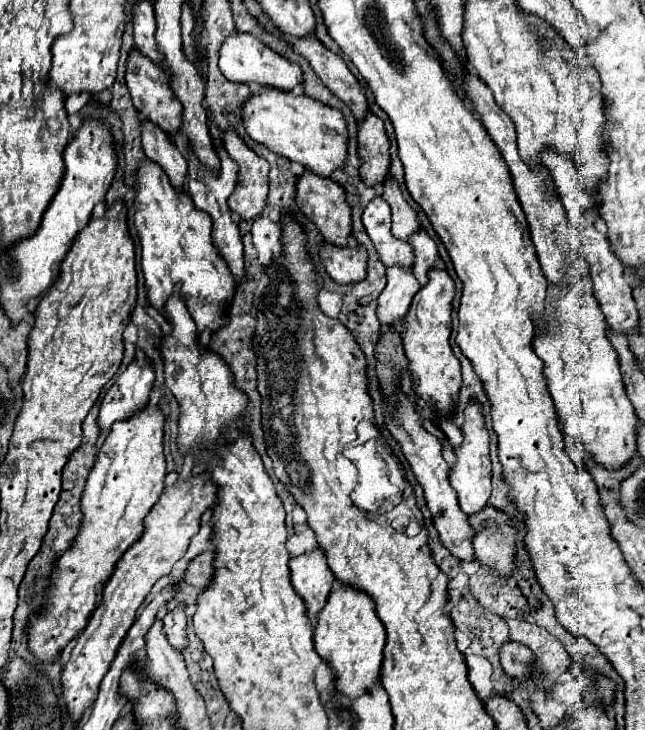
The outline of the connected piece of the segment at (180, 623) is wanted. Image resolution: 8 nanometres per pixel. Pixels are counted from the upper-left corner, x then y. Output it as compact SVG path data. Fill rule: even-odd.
M180 606L172 612L168 612L162 618L164 630L166 630L166 640L170 642L170 646L174 646L174 650L186 650L186 608Z

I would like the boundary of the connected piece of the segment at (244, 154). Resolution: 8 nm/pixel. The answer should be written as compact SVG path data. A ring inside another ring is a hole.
M226 130L226 134L222 134L222 142L232 160L240 166L238 182L228 198L228 206L232 212L238 212L242 220L252 220L266 204L268 162L254 154L234 130Z

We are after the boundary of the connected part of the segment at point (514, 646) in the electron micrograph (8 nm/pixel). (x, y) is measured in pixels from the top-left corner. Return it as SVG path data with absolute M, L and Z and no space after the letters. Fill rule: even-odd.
M510 640L500 648L500 664L502 664L504 672L512 678L526 680L532 670L532 666L530 666L532 662L534 662L532 650L520 642Z

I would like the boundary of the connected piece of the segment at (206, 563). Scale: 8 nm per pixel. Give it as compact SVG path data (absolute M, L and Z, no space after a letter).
M202 552L192 562L188 562L184 580L200 590L204 590L206 586L212 586L212 578L214 578L212 562L214 562L214 552Z

